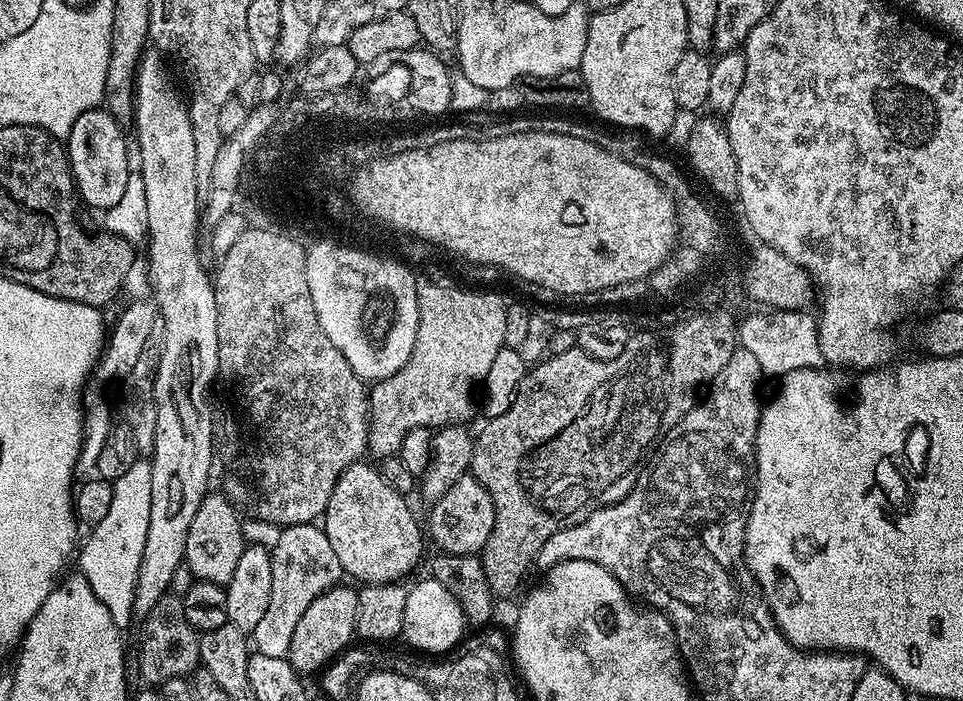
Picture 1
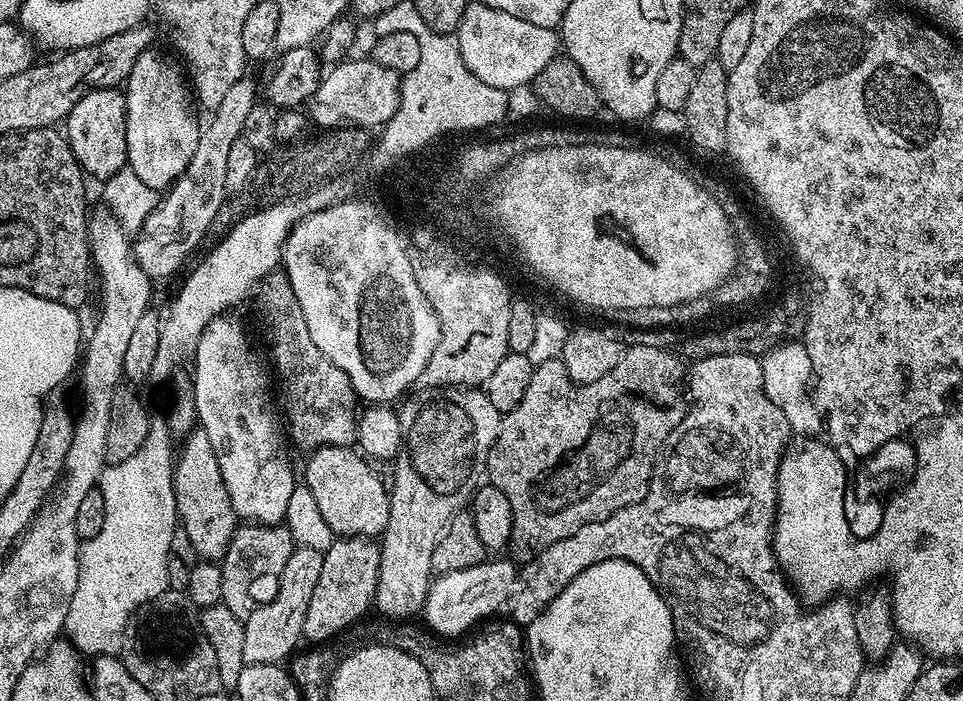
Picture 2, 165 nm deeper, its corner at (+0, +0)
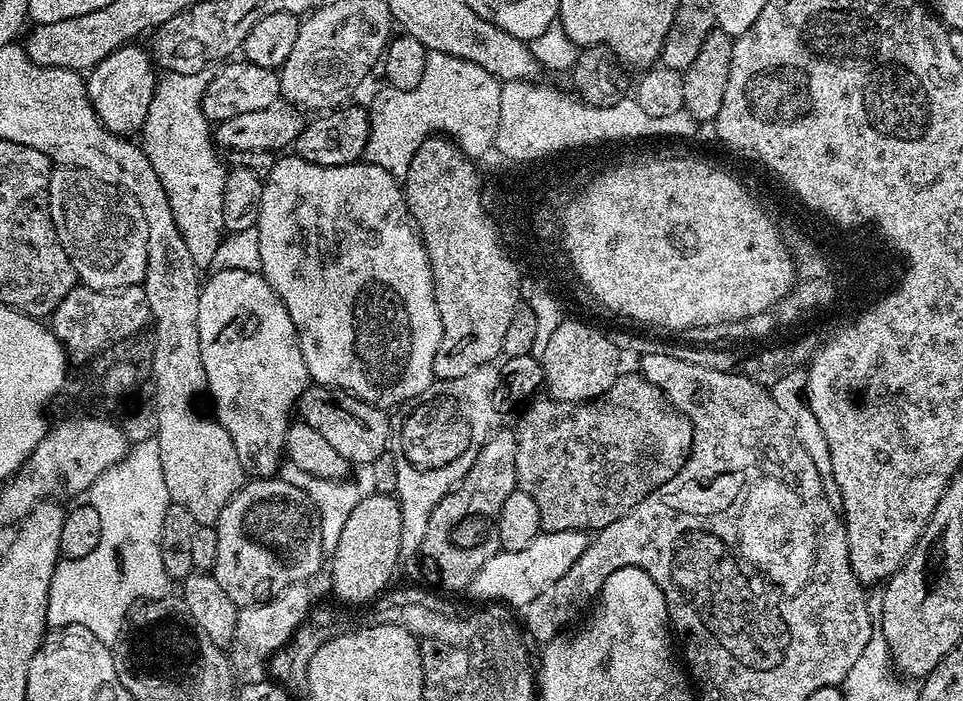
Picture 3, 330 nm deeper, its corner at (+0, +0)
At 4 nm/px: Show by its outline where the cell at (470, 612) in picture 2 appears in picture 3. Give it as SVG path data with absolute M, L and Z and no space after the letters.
M541 531L539 536L534 538L534 542L530 542L530 546L526 546L526 550L514 550L513 552L499 551L494 554L494 558L490 558L490 562L486 562L486 566L482 566L482 570L478 570L478 574L474 574L474 578L468 583L466 589L467 595L477 596L477 601L488 602L484 600L505 600L508 604L513 604L516 610L523 609L525 604L534 602L534 598L538 598L538 594L542 594L542 590L546 590L546 586L550 586L554 582L558 582L558 578L562 578L562 574L566 574L566 570L570 570L570 566L574 566L574 562L578 562L578 558L586 550L590 536L587 531L583 532L545 532Z

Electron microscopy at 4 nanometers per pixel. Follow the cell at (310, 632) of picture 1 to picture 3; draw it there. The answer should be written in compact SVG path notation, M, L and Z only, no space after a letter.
M376 492L373 496L368 494L361 495L358 506L354 506L354 510L350 510L350 518L346 518L346 526L342 526L342 535L338 537L338 546L334 546L334 550L330 554L330 564L332 560L332 592L337 596L339 603L344 606L351 606L350 604L363 604L367 605L369 602L376 600L381 593L385 591L393 583L392 575L396 572L396 563L402 560L400 555L400 547L402 546L402 510L400 509L400 502L396 499L395 495L388 494L383 496L382 493Z

